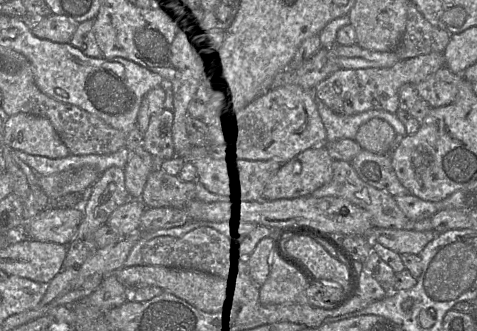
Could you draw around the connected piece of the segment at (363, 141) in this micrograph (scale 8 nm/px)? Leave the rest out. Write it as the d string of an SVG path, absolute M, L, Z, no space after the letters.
M372 118L362 124L356 135L362 149L375 154L390 154L396 144L396 132L385 120Z

